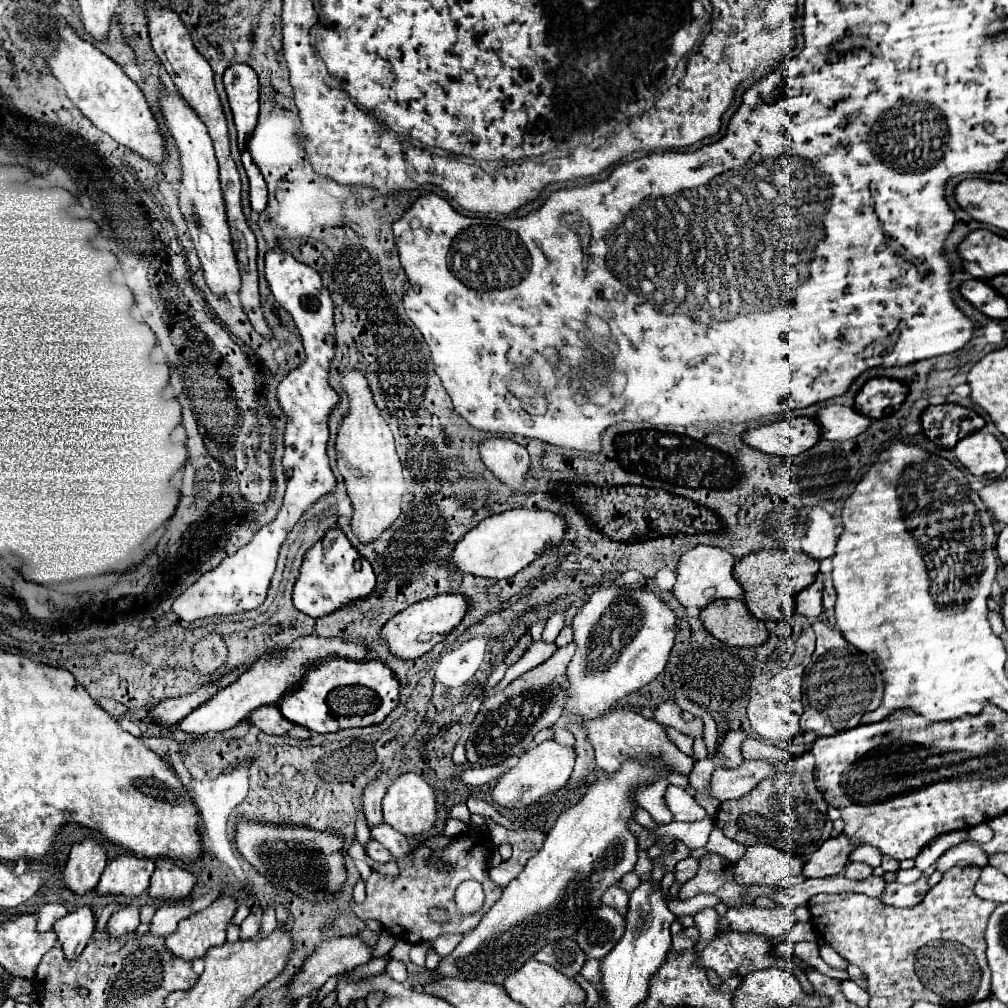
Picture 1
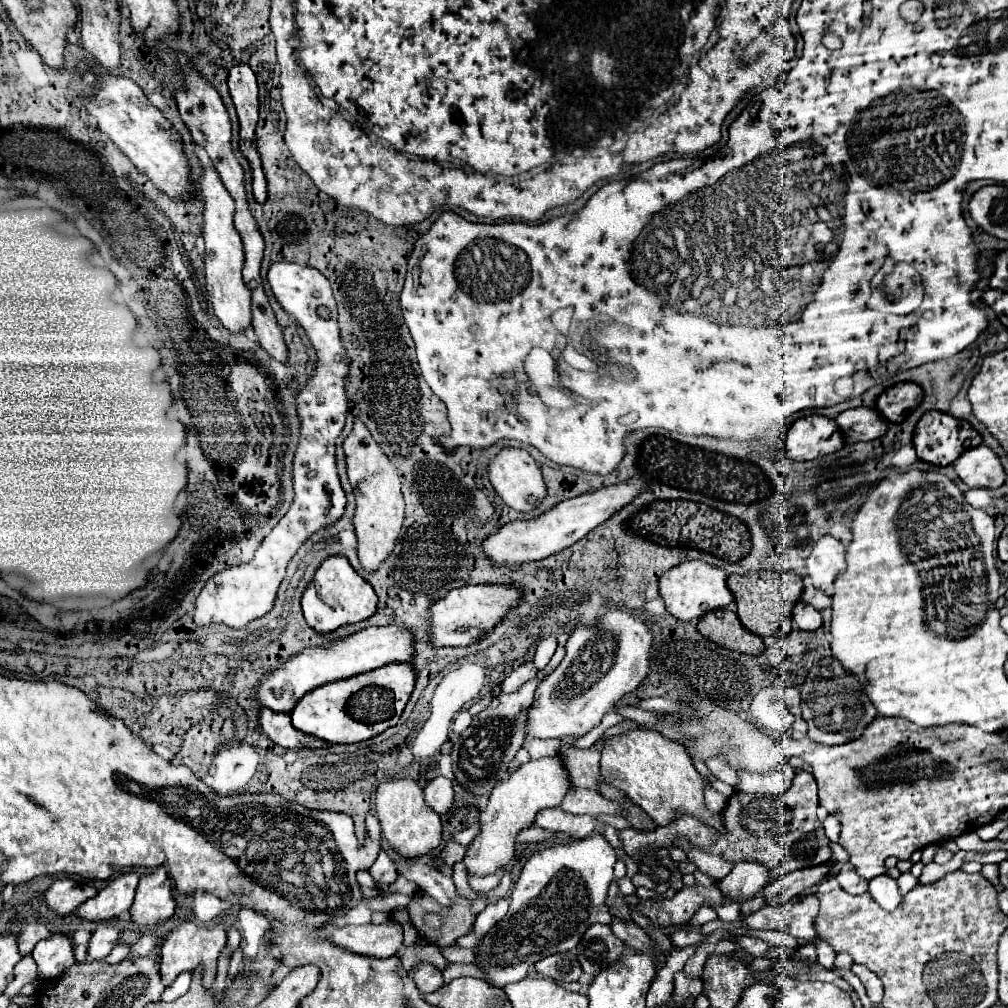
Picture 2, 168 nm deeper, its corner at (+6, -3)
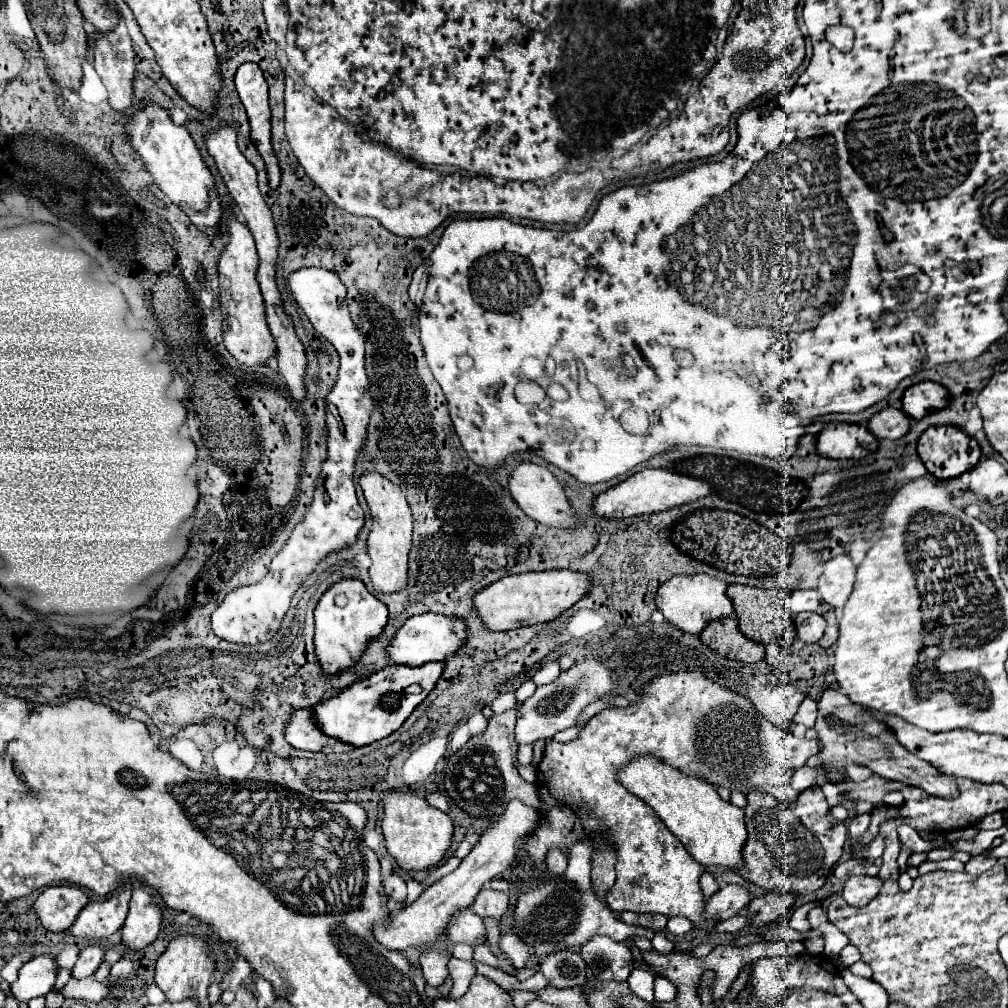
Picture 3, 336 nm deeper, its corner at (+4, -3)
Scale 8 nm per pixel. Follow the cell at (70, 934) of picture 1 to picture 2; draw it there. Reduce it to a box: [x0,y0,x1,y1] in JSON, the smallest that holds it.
[32,934,74,986]

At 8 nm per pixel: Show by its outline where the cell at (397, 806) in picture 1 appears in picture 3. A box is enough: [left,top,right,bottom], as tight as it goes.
[382,790,452,870]

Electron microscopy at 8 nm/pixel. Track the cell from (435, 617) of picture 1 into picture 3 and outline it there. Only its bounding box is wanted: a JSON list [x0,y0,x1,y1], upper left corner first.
[474,570,590,632]

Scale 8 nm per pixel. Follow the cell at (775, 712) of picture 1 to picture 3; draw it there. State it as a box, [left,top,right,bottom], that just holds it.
[752,684,804,730]

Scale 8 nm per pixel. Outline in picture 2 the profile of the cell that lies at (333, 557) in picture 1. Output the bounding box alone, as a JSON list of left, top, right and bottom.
[302,556,378,634]

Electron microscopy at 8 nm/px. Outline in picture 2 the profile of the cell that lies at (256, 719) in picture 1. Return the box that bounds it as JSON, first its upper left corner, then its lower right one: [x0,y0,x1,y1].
[260,708,328,748]

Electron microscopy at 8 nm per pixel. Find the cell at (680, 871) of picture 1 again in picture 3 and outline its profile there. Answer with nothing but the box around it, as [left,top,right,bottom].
[700,872,720,898]

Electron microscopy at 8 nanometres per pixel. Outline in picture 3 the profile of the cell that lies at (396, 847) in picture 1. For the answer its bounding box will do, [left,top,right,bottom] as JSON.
[444,908,486,942]

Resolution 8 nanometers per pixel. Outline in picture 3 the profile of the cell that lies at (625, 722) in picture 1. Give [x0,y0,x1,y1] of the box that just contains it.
[618,754,746,870]

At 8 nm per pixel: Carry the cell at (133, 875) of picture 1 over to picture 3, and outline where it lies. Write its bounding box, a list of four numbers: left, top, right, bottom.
[70,890,130,940]

